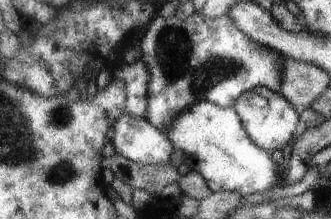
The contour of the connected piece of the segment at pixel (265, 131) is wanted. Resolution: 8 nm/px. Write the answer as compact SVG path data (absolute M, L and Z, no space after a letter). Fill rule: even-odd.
M255 86L239 94L231 104L241 128L255 146L273 151L285 147L297 132L298 112L279 94L265 87Z

